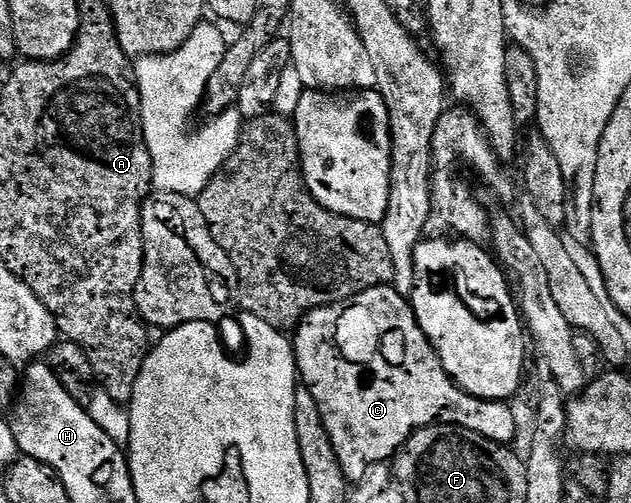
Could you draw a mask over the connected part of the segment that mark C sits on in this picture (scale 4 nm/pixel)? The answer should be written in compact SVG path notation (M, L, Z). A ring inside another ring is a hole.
M394 286L365 288L350 300L312 310L293 333L292 343L296 371L301 383L309 388L318 404L326 433L330 435L336 458L347 481L358 482L367 468L389 461L413 432L427 428L442 417L445 423L479 432L484 438L507 445L518 432L518 424L514 421L514 412L509 403L478 400L475 404L450 379L450 375L442 369L430 339L420 330L409 299L401 296Z

